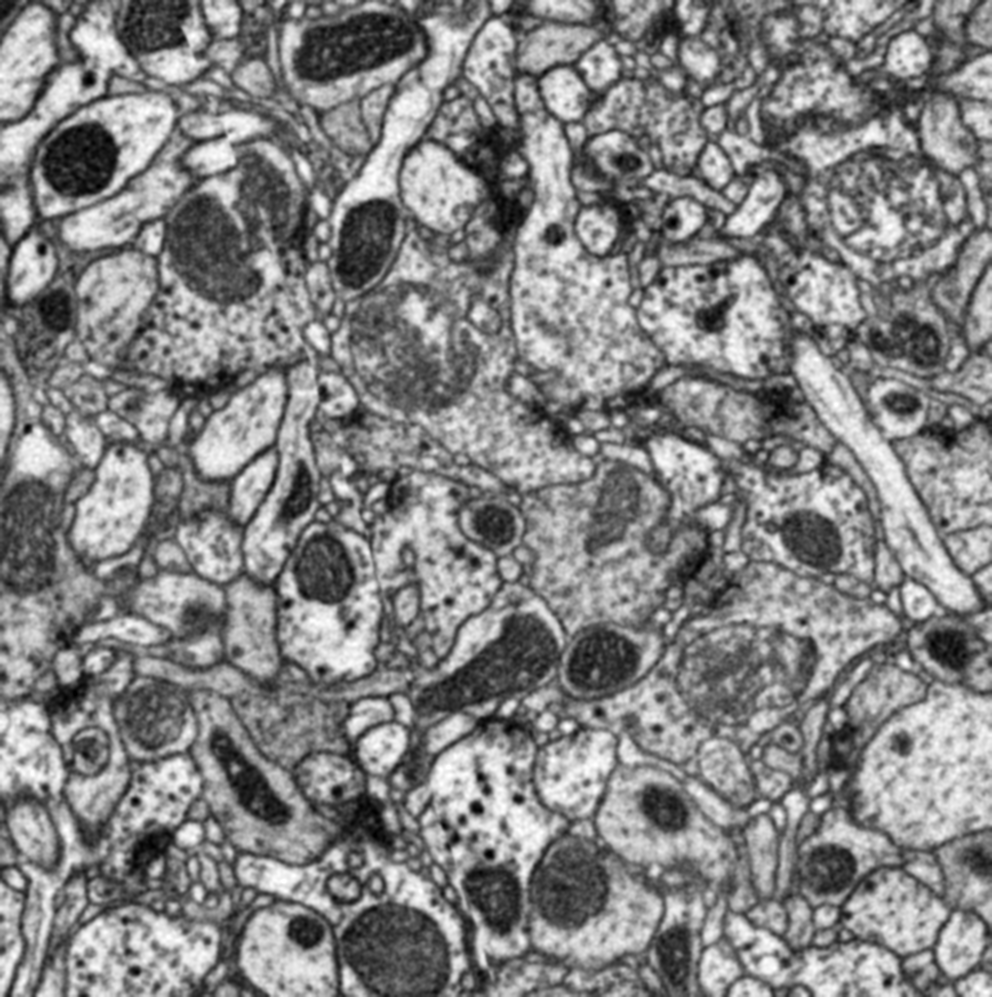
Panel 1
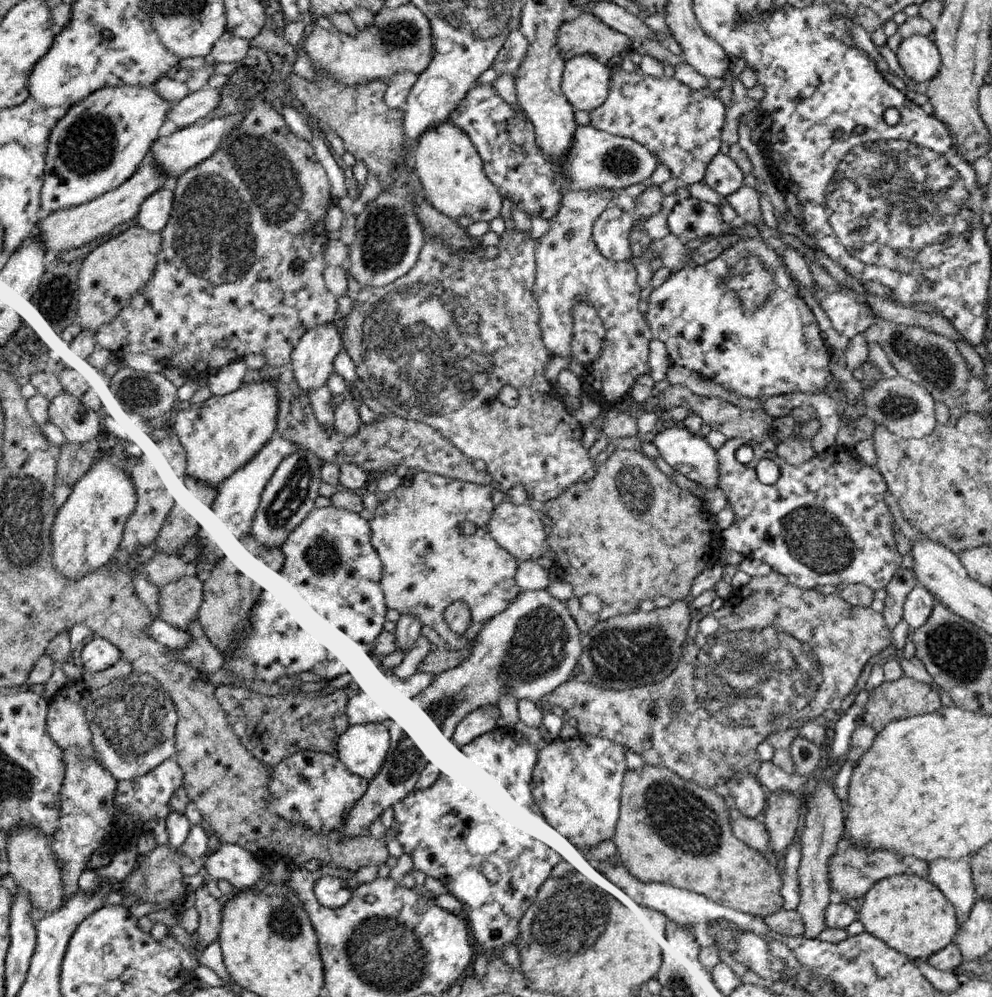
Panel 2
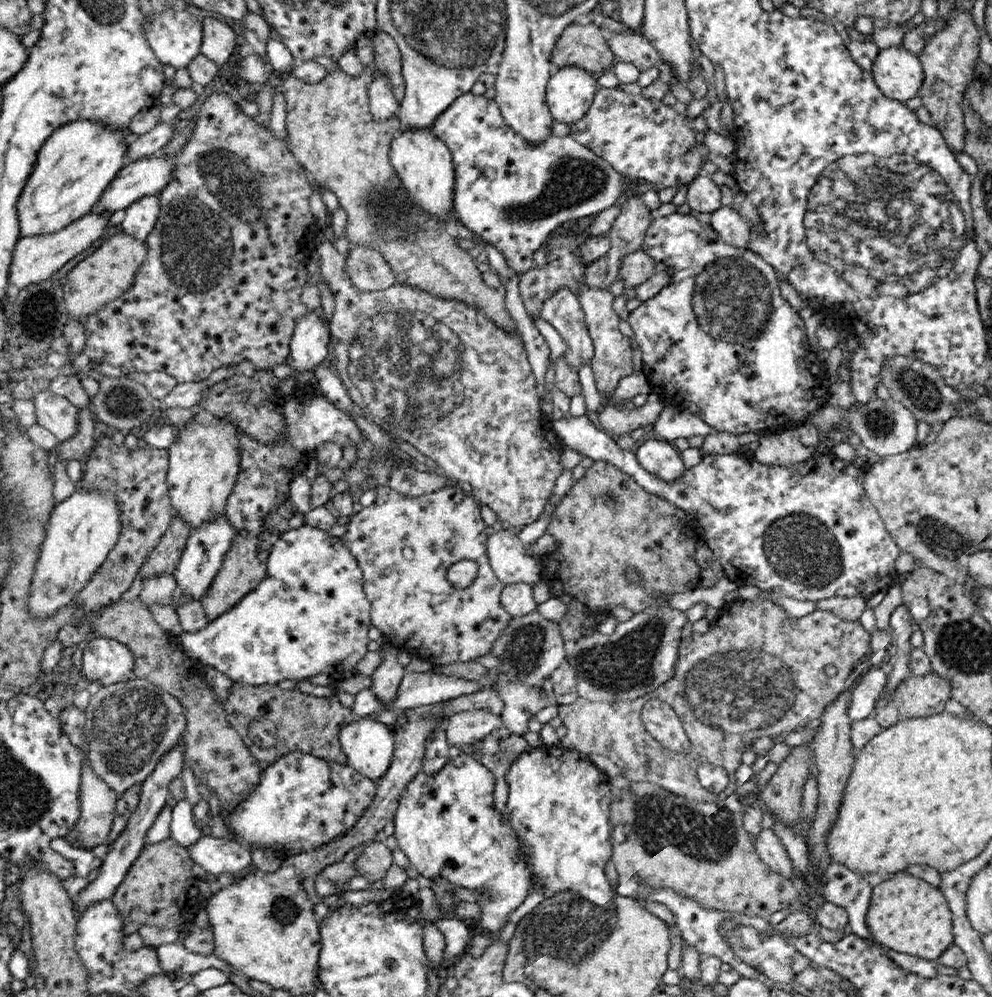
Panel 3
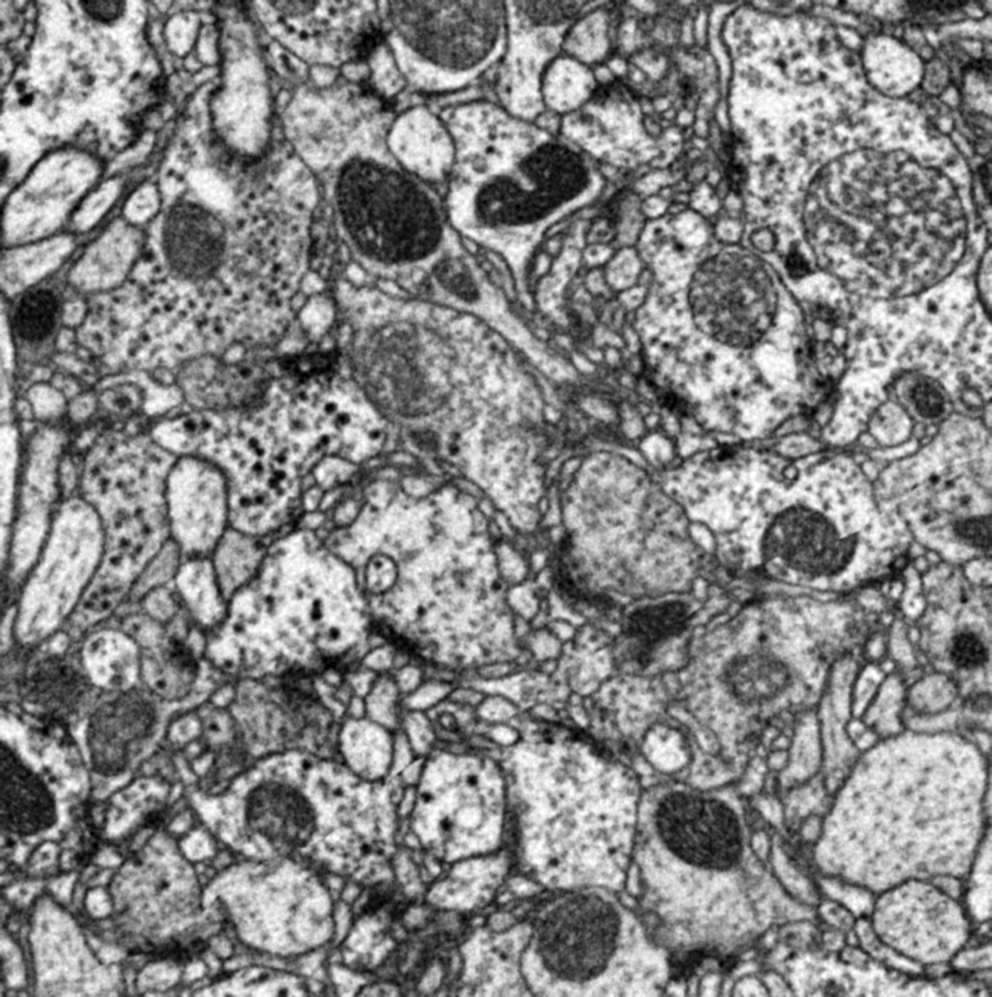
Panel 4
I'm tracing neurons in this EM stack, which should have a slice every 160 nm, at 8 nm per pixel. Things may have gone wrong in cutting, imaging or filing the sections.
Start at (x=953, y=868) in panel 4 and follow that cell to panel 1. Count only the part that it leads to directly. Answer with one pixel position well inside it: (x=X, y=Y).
(x=946, y=769)

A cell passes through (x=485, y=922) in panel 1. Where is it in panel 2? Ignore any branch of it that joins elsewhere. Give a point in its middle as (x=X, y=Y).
(x=467, y=828)

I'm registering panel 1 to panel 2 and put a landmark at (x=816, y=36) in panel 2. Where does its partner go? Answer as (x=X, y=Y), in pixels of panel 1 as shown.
(x=805, y=34)

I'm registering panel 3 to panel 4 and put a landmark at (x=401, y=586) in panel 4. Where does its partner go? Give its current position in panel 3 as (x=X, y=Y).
(x=401, y=589)

